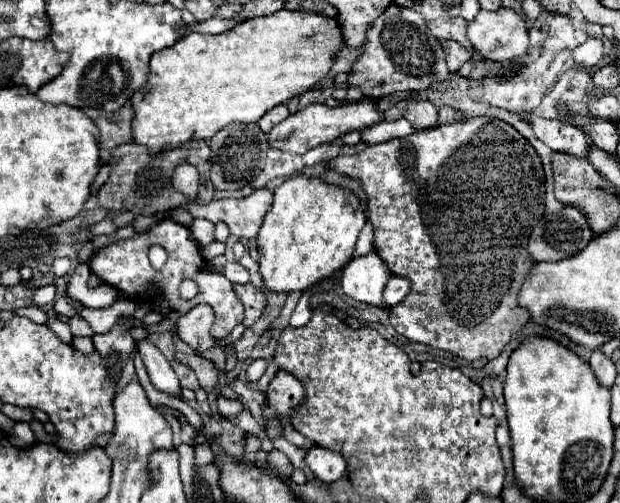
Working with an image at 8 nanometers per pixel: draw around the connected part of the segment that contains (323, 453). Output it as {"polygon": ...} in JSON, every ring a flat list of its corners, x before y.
{"polygon":[[313,445,307,451,305,463,313,471,313,475,317,479,321,479,323,483,337,481,339,477,343,477,343,471,345,471,343,455,335,453,335,451,329,451,325,447,319,447,319,445]]}

